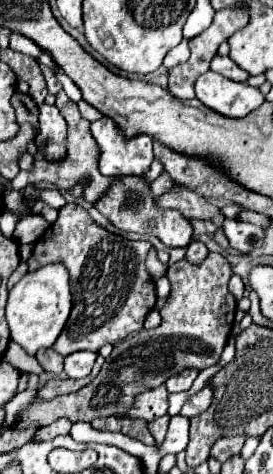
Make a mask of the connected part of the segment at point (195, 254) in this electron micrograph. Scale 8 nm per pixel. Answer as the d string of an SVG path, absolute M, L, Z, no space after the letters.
M199 241L189 243L186 251L185 259L187 259L189 263L199 263L199 261L203 261L203 257L207 255L207 247L205 247L203 243L199 243Z

